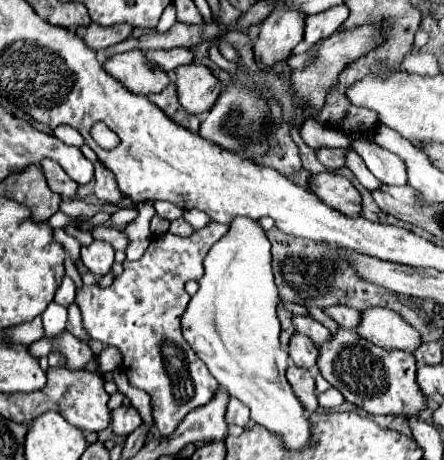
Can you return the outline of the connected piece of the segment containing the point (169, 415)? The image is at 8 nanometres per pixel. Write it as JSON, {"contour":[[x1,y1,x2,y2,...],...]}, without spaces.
{"contour":[[209,222,187,238,169,232,155,236,139,260,125,260,123,272,115,276,111,286,83,286,75,296,83,328,89,336,119,348,123,354,121,370,129,384,151,396,153,422,163,436,171,434,193,408,207,404,219,388,207,366,183,338,181,316,189,304,189,294,183,290,183,284,203,276,203,260,209,248,223,238,227,230,229,226,225,224]]}

